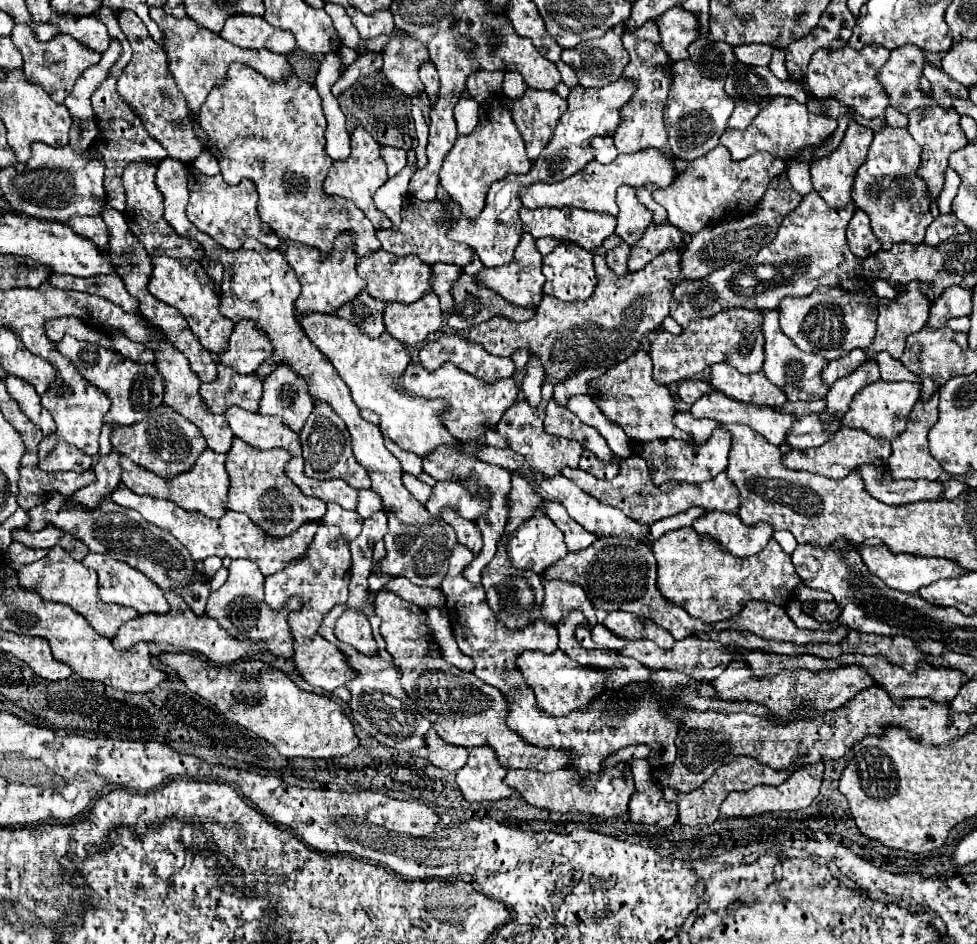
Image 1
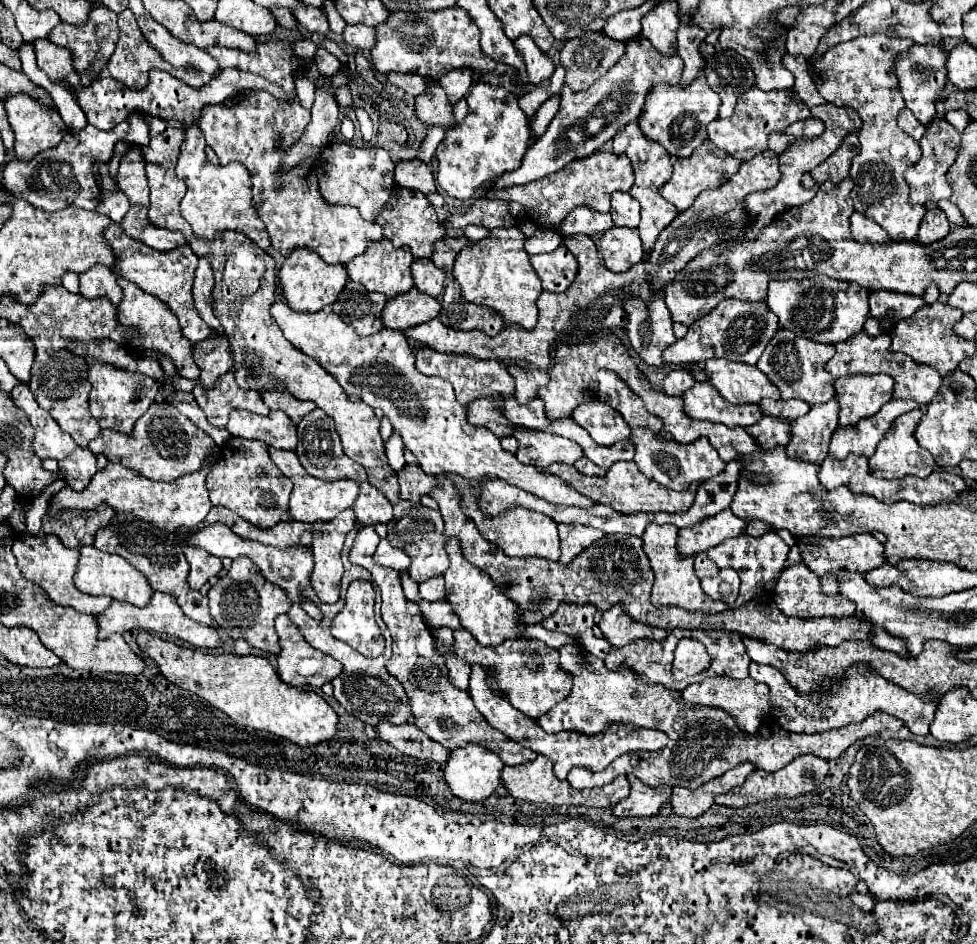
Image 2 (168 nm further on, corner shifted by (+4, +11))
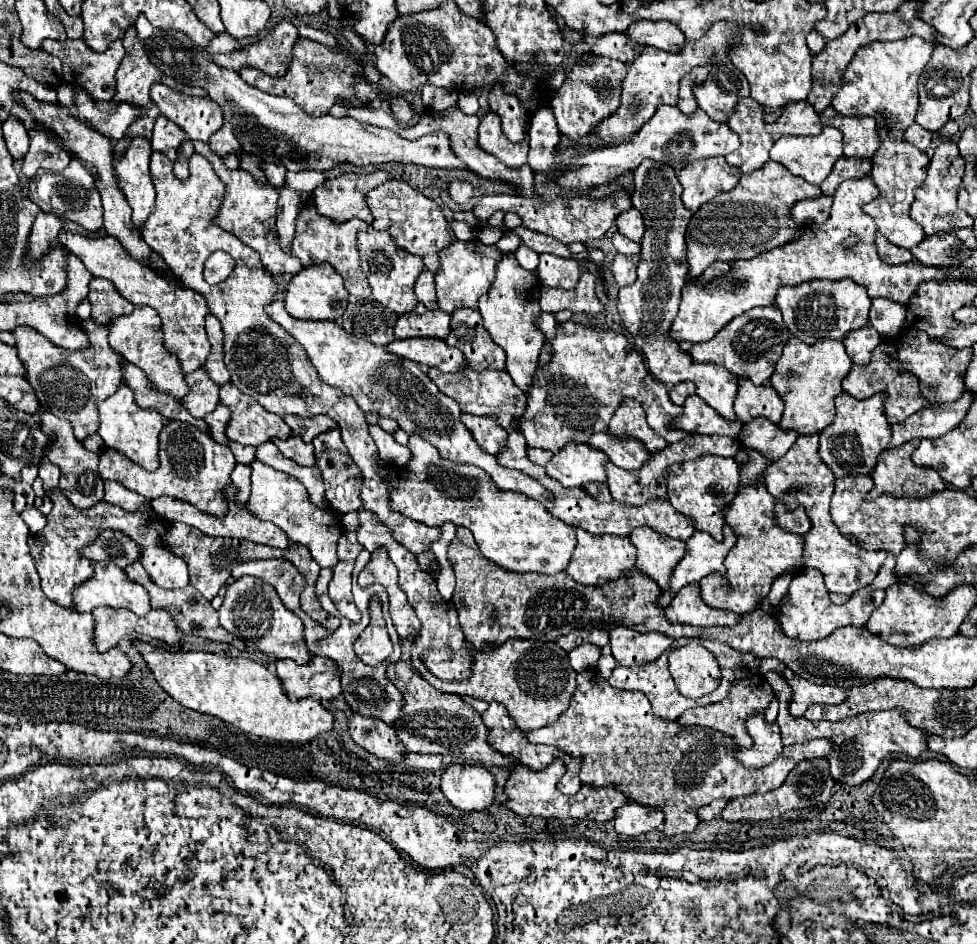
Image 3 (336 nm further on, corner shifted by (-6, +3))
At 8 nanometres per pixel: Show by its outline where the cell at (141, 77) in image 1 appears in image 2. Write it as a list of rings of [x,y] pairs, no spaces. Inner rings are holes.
[[[125,9],[119,13],[119,41],[115,47],[115,53],[111,55],[107,69],[111,73],[111,77],[115,77],[117,81],[121,81],[123,85],[131,87],[131,89],[143,89],[149,83],[149,69],[165,69],[167,73],[171,73],[177,79],[183,79],[189,87],[193,89],[201,89],[205,85],[201,73],[197,71],[187,71],[187,69],[177,69],[169,63],[165,63],[165,59],[153,49],[153,45],[149,45],[149,41],[145,41],[145,37],[141,37],[141,29],[137,29],[137,21],[131,13],[131,9]]]

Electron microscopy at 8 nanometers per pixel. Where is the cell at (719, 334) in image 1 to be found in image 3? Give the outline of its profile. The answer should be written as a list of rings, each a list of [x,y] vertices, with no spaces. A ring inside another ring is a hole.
[[[765,305],[735,317],[711,341],[695,343],[689,355],[695,363],[717,363],[727,367],[731,373],[739,377],[751,379],[755,385],[763,385],[773,375],[775,363],[779,361],[787,339],[789,339],[789,329],[783,323],[779,307]]]

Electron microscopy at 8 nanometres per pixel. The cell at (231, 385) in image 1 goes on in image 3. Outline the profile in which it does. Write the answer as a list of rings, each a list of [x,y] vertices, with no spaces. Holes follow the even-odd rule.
[[[221,385],[219,397],[221,403],[225,403],[231,409],[233,419],[227,427],[227,437],[231,441],[257,447],[273,439],[291,437],[291,429],[281,417],[265,411],[257,401],[241,393],[235,385]]]

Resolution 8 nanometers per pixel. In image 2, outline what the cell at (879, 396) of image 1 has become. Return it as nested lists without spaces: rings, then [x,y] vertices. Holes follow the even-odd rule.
[[[879,373],[841,377],[835,381],[835,395],[841,403],[839,425],[855,425],[893,399],[893,379]]]

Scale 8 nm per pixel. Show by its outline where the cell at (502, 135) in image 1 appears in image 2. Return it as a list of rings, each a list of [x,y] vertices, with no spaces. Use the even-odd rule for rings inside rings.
[[[479,81],[471,87],[467,95],[469,113],[457,123],[453,129],[445,133],[445,139],[437,147],[437,183],[439,187],[459,201],[467,201],[475,195],[475,191],[499,177],[505,171],[513,171],[521,165],[523,155],[529,149],[529,125],[527,117],[517,105],[517,97],[501,85],[489,85]]]

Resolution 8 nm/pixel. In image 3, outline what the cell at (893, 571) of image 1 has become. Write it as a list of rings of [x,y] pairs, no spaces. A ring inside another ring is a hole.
[[[817,435],[797,437],[795,445],[779,461],[773,461],[771,469],[767,469],[765,487],[773,497],[781,499],[787,505],[787,509],[797,509],[797,507],[805,509],[811,521],[811,529],[805,533],[805,551],[803,551],[805,565],[817,567],[823,573],[825,585],[831,593],[851,595],[853,591],[871,585],[887,553],[865,551],[839,533],[839,529],[835,527],[829,515],[829,503],[831,503],[833,489],[835,489],[835,477],[831,469],[821,461],[817,449],[819,449]]]

